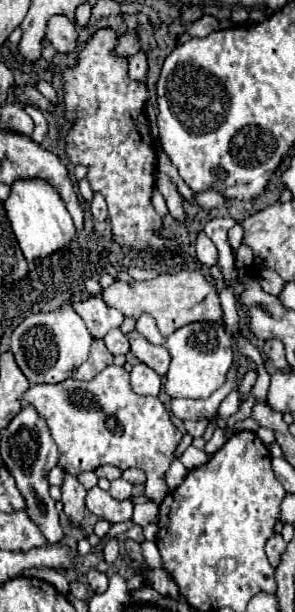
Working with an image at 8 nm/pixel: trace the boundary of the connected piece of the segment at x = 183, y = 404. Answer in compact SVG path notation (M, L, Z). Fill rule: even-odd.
M233 362L233 366L227 372L227 380L225 384L215 390L209 398L205 400L193 400L193 398L175 398L171 402L171 412L179 418L179 420L213 420L219 404L227 398L227 394L231 390L235 390L237 386L237 376L239 376L239 362Z

